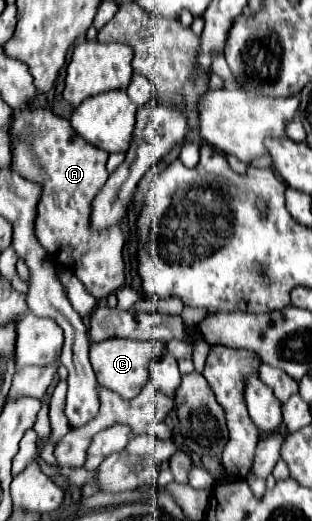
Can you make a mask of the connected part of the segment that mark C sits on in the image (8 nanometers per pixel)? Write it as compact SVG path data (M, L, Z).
M107 339L91 345L89 359L97 375L99 385L115 391L123 399L131 399L145 385L149 375L149 361L163 355L163 345L159 341L129 341L129 339Z

